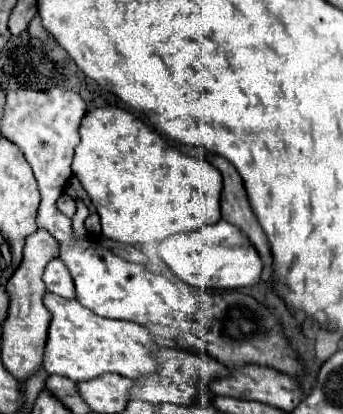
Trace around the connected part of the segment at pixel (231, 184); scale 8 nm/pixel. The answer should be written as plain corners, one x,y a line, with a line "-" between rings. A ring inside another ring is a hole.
218,158
216,166
224,178
224,188
222,188
222,198
220,198
222,218
236,224
250,238
250,242
256,246
262,260
270,260
272,258
270,244
268,244
266,234
262,232
262,226
258,224
258,220
250,208
242,178
238,176
236,168
224,158

